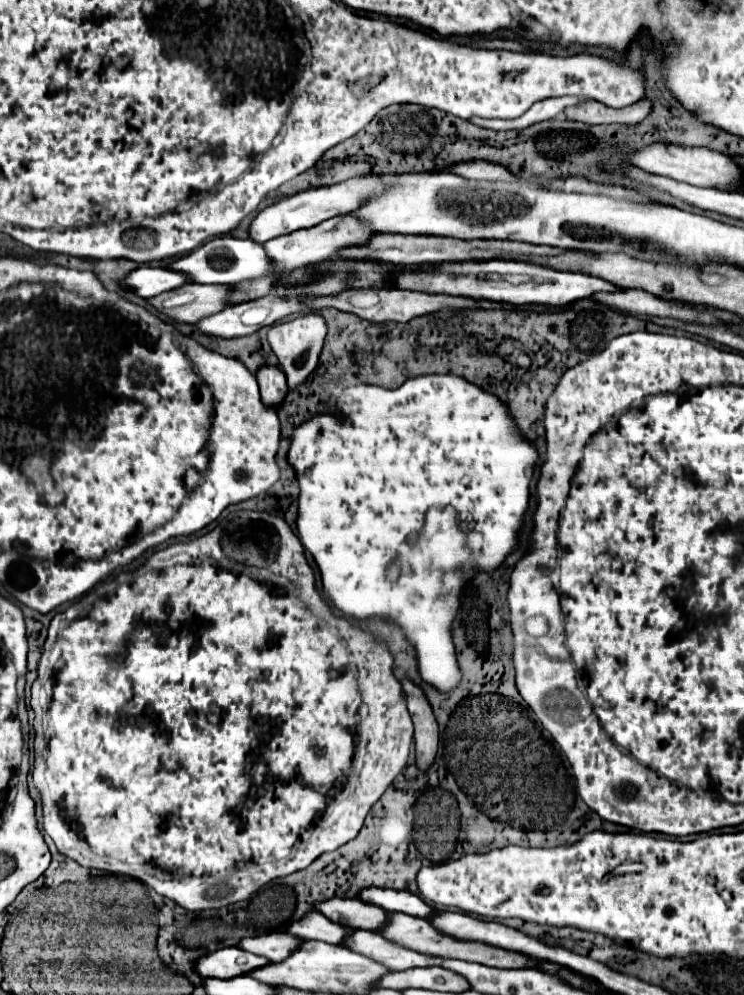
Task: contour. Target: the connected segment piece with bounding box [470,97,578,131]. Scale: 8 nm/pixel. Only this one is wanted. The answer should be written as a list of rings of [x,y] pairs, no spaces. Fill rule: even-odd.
[[[552,97],[552,99],[542,99],[542,101],[534,103],[518,119],[470,119],[470,123],[484,127],[484,129],[492,129],[492,131],[524,129],[524,127],[530,127],[532,123],[556,117],[566,105],[574,105],[574,103],[578,103],[578,97]]]

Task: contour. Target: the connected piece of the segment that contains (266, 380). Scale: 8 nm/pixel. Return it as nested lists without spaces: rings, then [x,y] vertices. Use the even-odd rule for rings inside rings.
[[[260,367],[256,373],[256,381],[260,387],[260,395],[264,403],[272,403],[274,407],[278,407],[284,399],[284,395],[288,393],[286,389],[286,377],[278,367]]]

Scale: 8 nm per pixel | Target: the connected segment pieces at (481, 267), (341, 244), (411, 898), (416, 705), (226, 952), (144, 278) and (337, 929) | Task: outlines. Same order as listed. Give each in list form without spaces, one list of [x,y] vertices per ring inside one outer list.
[[[488,261],[488,263],[442,263],[438,271],[426,271],[430,275],[418,275],[418,271],[406,271],[406,275],[398,275],[398,289],[426,291],[426,293],[444,293],[444,295],[470,295],[470,299],[490,299],[498,303],[514,303],[514,305],[568,305],[572,301],[590,297],[596,291],[614,291],[616,285],[582,275],[582,273],[566,273],[550,267],[538,267],[532,263],[518,261]]]
[[[348,213],[348,215],[336,215],[334,219],[326,219],[310,229],[298,229],[298,231],[292,231],[290,235],[274,237],[264,243],[264,249],[278,271],[290,271],[296,267],[320,263],[322,259],[328,259],[330,255],[336,255],[342,249],[362,247],[362,243],[366,243],[366,239],[372,239],[372,237],[374,237],[374,231],[370,231],[370,227],[366,227],[364,221]]]
[[[364,887],[358,893],[358,899],[364,903],[374,903],[382,907],[388,913],[400,911],[414,917],[430,917],[434,913],[432,907],[428,907],[422,897],[408,893],[408,891],[396,891],[396,889],[382,889],[382,887]]]
[[[402,681],[406,693],[406,707],[414,723],[414,747],[416,747],[416,767],[426,773],[426,767],[434,763],[438,751],[438,723],[432,715],[432,707],[424,693],[410,681]]]
[[[222,947],[208,955],[202,955],[194,961],[194,971],[200,977],[218,977],[218,979],[230,979],[238,975],[246,975],[248,971],[268,965],[270,961],[258,955],[252,955],[248,951],[242,951],[238,947]]]
[[[138,267],[120,281],[120,285],[134,289],[144,299],[150,299],[164,291],[178,289],[186,283],[190,283],[188,275],[164,267]]]
[[[308,911],[298,921],[290,921],[284,931],[300,939],[318,939],[332,945],[340,945],[342,937],[350,933],[350,927],[334,923],[318,911]]]

